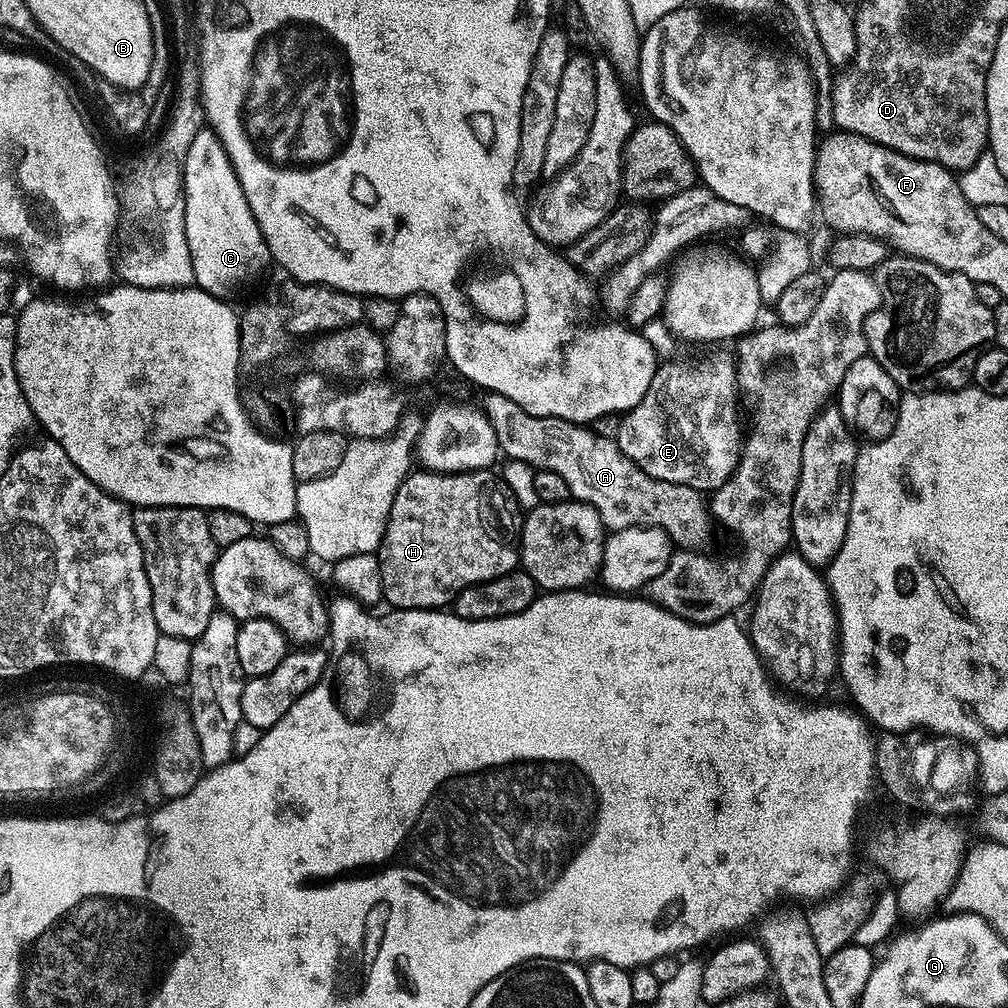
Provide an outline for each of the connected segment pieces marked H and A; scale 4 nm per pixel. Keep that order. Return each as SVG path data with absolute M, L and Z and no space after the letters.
M427 470L413 471L407 475L394 495L393 506L390 507L389 520L386 522L385 534L378 549L381 570L381 590L383 599L396 610L444 610L455 601L456 596L466 586L484 584L487 580L498 578L507 572L517 571L520 564L520 549L518 537L520 534L521 517L516 517L516 500L512 492L495 476L492 470L477 470L475 472L429 472Z
M495 394L487 397L484 404L488 418L494 426L496 441L500 443L500 452L520 464L529 464L529 469L541 472L553 472L570 486L573 497L581 504L588 504L600 516L605 529L617 532L623 528L661 528L672 540L673 545L684 550L700 550L712 536L713 517L705 497L690 486L682 486L674 482L662 482L650 474L646 474L616 445L615 440L602 438L591 427L583 424L572 424L569 420L553 416L531 416L518 406L518 402L510 402L510 398Z

